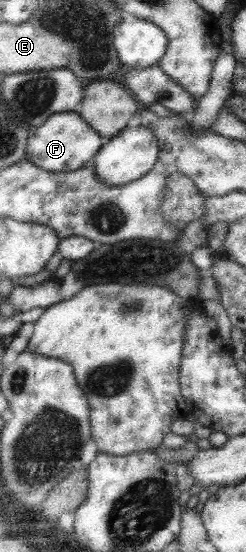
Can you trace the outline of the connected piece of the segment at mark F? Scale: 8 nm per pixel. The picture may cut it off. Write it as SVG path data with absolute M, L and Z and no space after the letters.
M77 112L58 113L50 116L44 124L27 129L28 138L25 160L52 173L72 172L84 168L102 148L101 134L86 123Z

